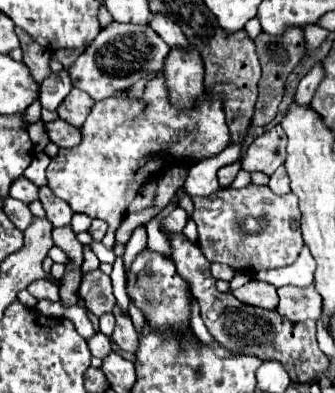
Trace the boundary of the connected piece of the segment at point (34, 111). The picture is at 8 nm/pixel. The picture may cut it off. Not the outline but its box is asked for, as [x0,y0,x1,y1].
[25,98,42,127]

